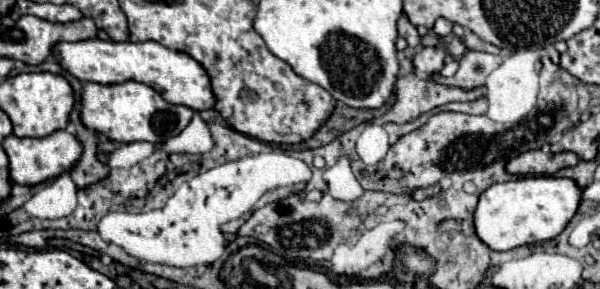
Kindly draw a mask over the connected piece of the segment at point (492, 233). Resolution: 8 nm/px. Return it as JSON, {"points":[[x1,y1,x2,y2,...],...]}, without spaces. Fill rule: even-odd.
{"points":[[526,176,508,182,496,182,480,194,474,210,474,228,478,238,492,250,512,250,556,238,580,204,580,188,570,178]]}

